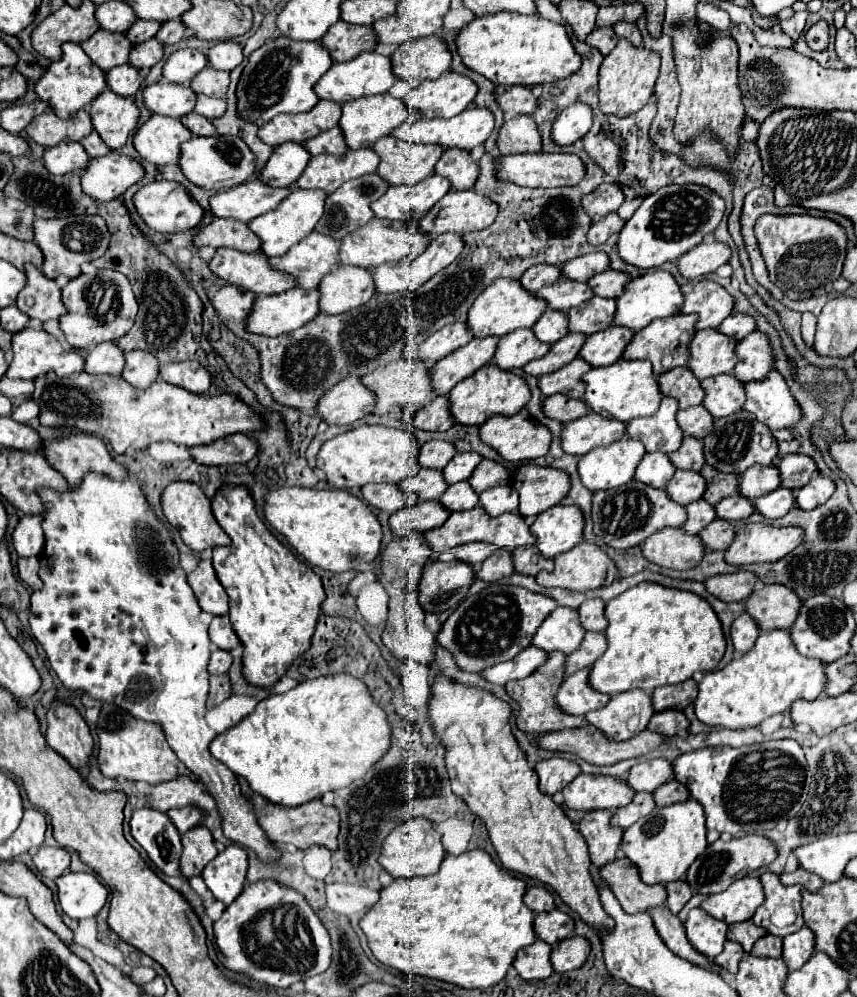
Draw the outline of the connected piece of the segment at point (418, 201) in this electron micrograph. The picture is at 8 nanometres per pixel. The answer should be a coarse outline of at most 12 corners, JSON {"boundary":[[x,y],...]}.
{"boundary":[[441,174],[391,186],[371,204],[377,218],[419,220],[451,190]]}

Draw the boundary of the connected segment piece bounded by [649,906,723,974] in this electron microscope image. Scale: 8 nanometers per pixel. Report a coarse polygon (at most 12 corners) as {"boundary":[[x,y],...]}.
{"boundary":[[651,908],[653,922],[671,952],[705,970],[723,970],[695,952],[683,922],[663,908]]}

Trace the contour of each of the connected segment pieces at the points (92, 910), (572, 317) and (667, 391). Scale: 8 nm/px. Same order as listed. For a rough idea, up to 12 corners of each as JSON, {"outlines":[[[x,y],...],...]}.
{"outlines":[[[65,872],[55,884],[61,910],[95,918],[107,890],[93,874]],[[615,300],[571,308],[569,330],[595,334],[615,320]],[[687,366],[663,372],[663,396],[679,408],[703,404],[705,390]]]}

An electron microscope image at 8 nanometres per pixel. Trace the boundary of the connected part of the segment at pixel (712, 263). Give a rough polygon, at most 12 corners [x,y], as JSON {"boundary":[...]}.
{"boundary":[[707,240],[679,258],[679,272],[697,278],[731,258],[731,248]]}

